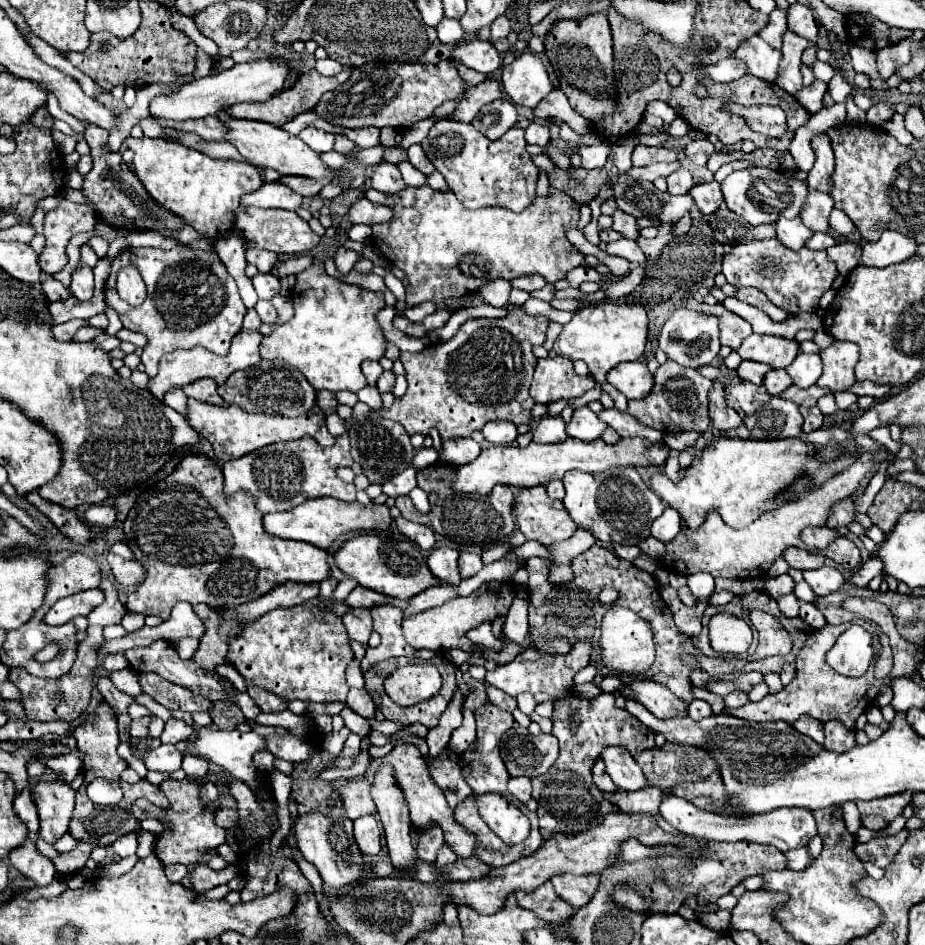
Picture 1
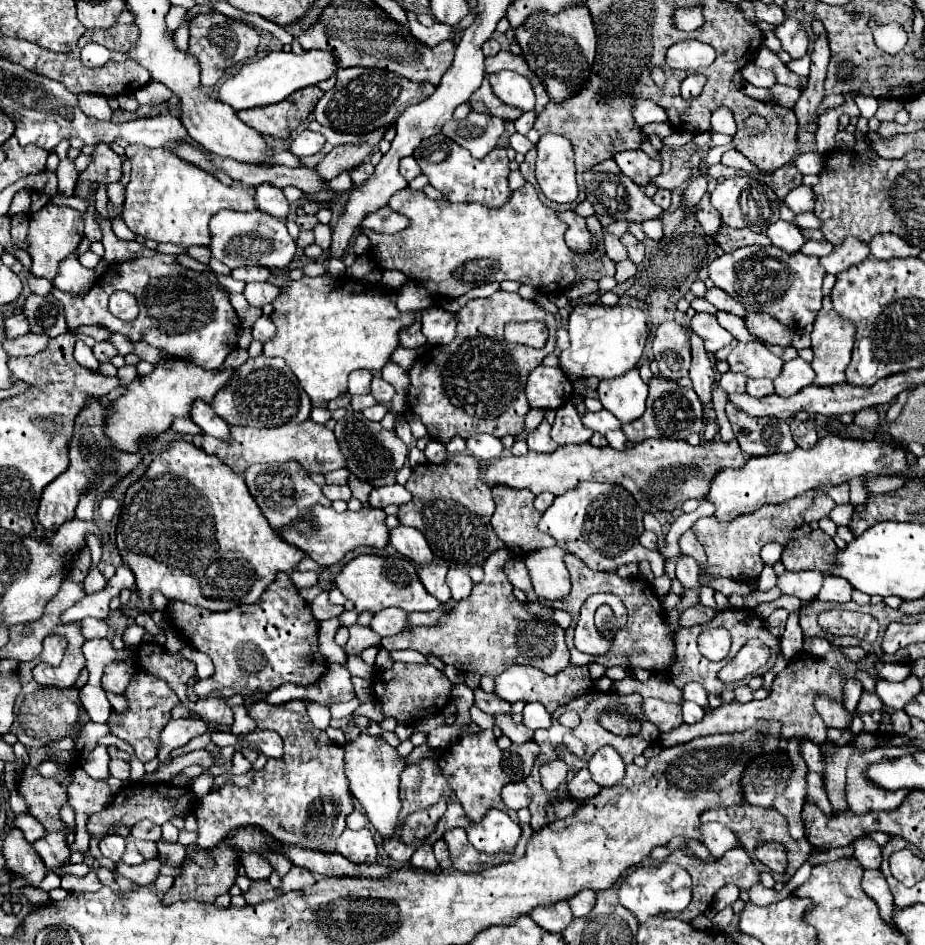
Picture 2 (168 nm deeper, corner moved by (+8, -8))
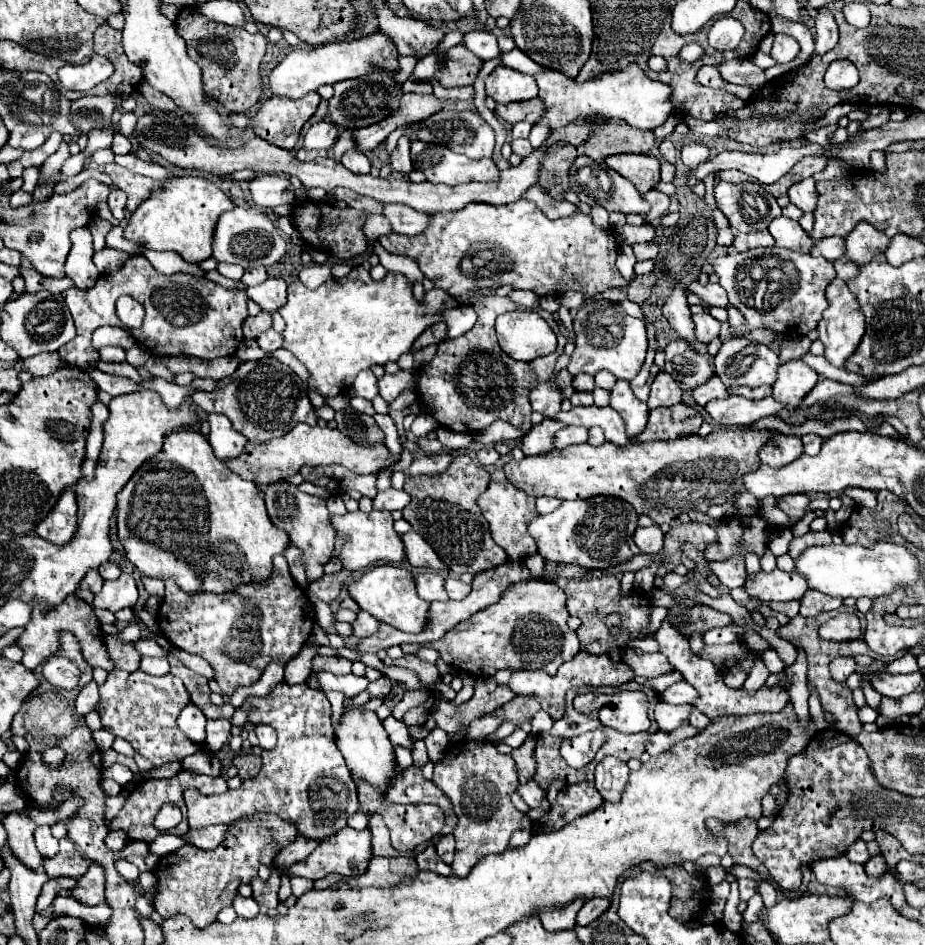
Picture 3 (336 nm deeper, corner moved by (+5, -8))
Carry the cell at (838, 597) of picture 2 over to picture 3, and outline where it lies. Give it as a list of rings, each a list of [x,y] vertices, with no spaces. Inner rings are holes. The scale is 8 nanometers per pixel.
[[[810,589],[804,593],[800,601],[800,615],[802,617],[816,617],[820,611],[832,611],[842,607],[842,597],[830,597],[816,589]]]

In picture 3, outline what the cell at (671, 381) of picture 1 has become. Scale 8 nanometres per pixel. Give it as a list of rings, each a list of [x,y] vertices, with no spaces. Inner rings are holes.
[[[676,403],[672,407],[656,407],[650,411],[646,429],[636,437],[638,443],[656,441],[656,439],[678,439],[684,435],[698,433],[704,419],[698,417],[698,411],[686,403]]]

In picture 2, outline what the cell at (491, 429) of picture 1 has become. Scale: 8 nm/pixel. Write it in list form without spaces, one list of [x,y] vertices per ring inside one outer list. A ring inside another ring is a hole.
[[[477,433],[467,439],[467,449],[479,461],[495,461],[503,455],[503,445],[495,435]]]

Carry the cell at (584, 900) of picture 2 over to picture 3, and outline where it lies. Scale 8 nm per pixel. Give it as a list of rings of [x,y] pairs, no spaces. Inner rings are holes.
[[[594,897],[584,901],[580,913],[578,913],[578,925],[588,925],[590,921],[594,921],[594,917],[600,917],[606,909],[610,907],[610,899],[602,899],[602,897]]]

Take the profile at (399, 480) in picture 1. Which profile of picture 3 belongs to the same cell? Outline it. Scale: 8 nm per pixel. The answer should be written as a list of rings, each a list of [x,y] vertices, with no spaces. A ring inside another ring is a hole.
[[[392,487],[386,489],[386,491],[380,491],[374,497],[374,509],[394,511],[394,509],[404,509],[408,503],[410,503],[410,495],[406,491],[398,491],[398,489],[392,489]]]

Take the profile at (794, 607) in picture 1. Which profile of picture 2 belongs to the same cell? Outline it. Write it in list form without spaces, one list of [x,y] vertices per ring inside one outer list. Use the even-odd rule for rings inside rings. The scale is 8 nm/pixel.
[[[777,609],[777,611],[773,611],[773,613],[767,617],[767,621],[765,621],[767,629],[769,629],[777,639],[779,639],[779,637],[783,635],[783,631],[785,631],[787,617],[789,617],[789,613],[787,613],[785,609]]]

